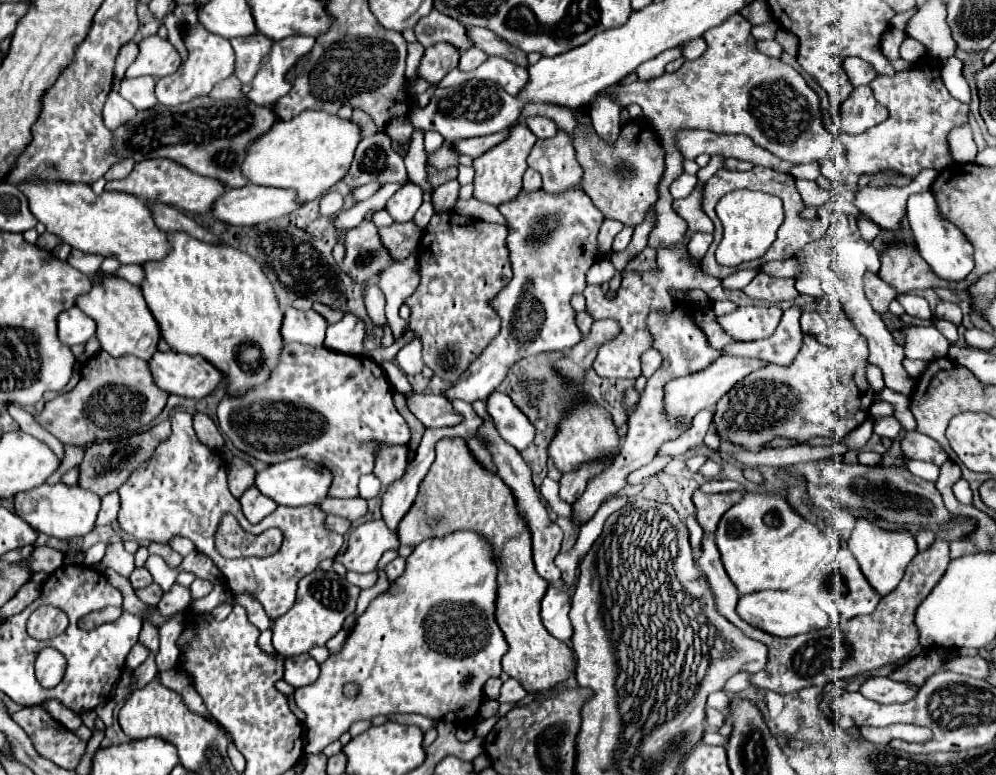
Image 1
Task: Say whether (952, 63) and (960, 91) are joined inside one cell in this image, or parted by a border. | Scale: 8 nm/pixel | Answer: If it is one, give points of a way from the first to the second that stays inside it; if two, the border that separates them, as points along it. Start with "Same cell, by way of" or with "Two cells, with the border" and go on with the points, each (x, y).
Same cell, by way of (953, 77)

